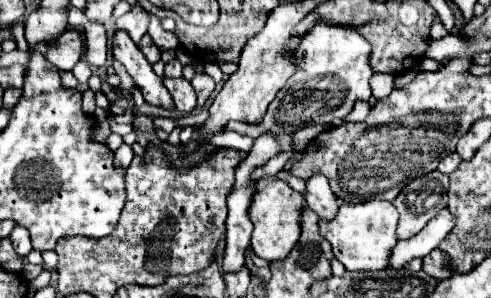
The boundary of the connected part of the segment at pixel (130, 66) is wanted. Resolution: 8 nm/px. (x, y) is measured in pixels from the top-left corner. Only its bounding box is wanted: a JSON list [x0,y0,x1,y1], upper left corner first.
[112,31,174,109]

